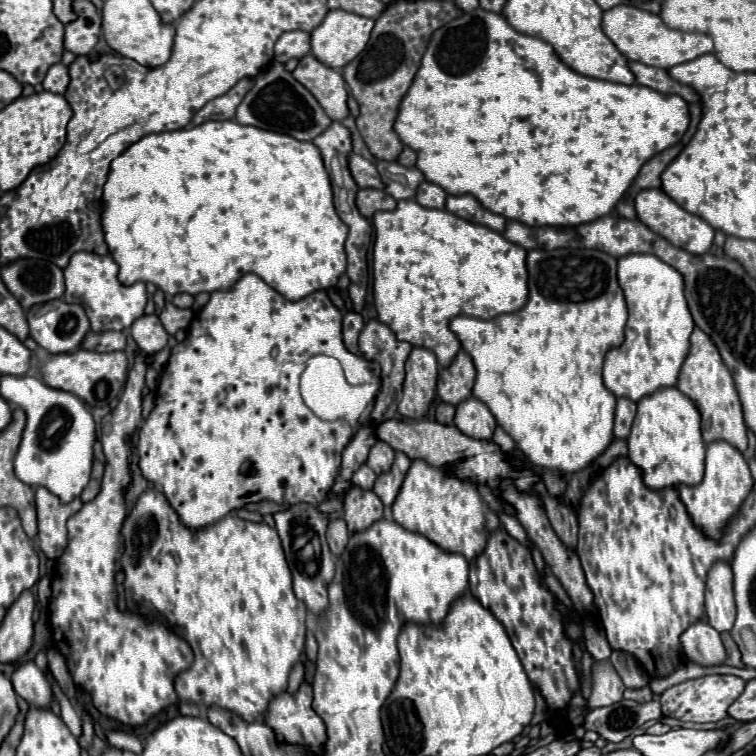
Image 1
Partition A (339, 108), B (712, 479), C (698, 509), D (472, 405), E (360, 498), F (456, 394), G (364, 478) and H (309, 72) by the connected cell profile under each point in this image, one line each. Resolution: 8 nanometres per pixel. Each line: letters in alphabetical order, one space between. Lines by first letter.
A H
B C
D
E
F
G

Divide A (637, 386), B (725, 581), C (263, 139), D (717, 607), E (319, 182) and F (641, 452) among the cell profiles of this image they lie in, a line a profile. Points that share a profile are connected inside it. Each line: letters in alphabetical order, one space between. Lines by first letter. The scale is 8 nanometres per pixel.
A
B D
C E
F

